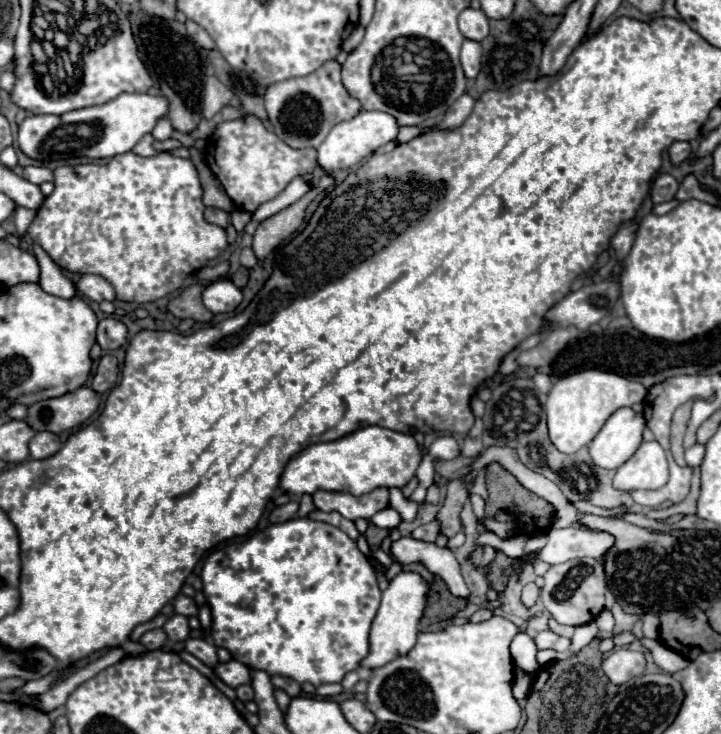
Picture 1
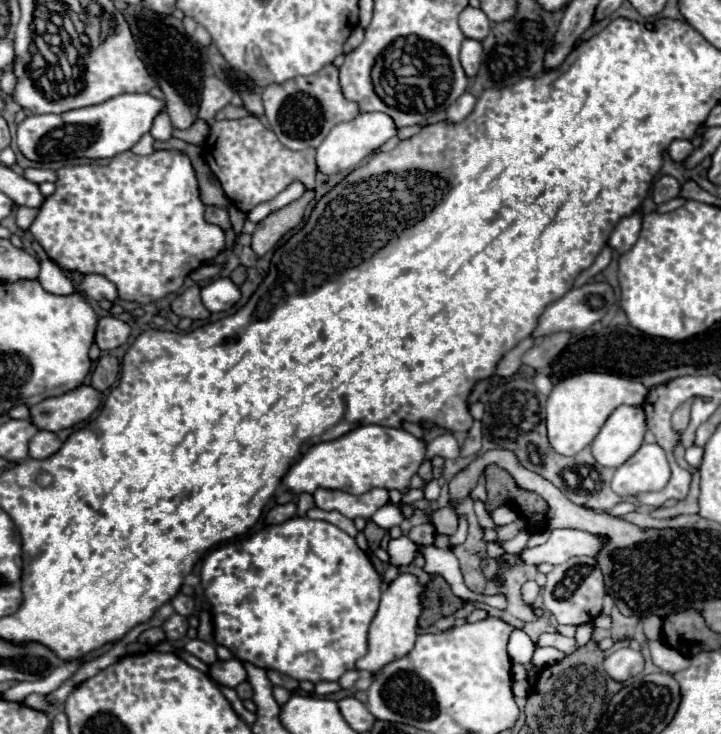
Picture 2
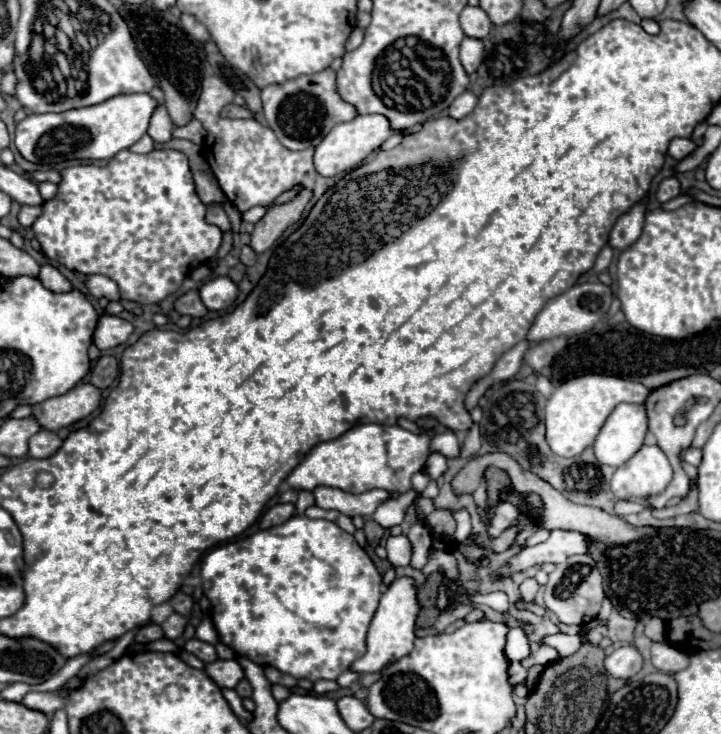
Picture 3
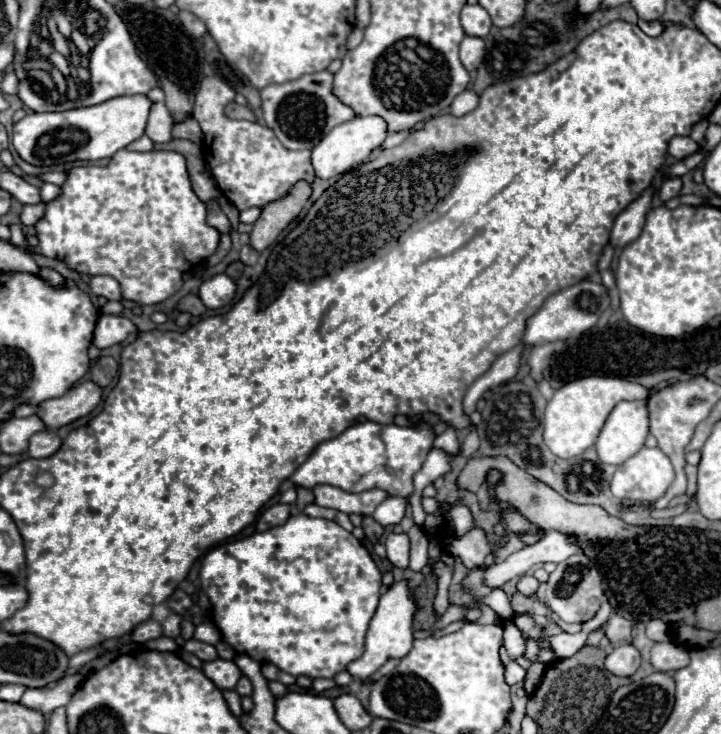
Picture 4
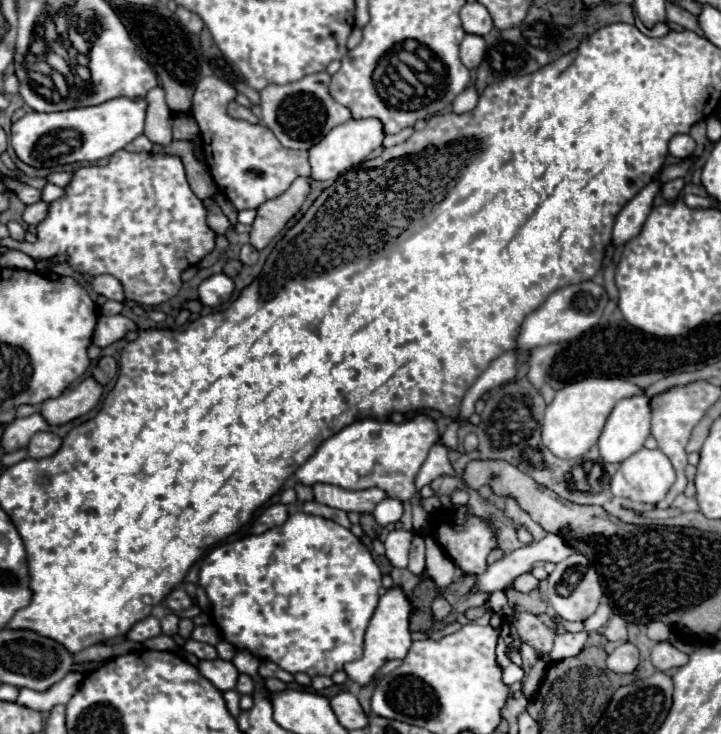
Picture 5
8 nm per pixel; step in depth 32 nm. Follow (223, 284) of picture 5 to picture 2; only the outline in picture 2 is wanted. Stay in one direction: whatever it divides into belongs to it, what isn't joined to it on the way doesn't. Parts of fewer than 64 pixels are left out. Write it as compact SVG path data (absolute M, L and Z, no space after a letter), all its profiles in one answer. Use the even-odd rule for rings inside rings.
M216 278L202 288L202 302L210 312L228 312L240 300L240 290L230 278Z

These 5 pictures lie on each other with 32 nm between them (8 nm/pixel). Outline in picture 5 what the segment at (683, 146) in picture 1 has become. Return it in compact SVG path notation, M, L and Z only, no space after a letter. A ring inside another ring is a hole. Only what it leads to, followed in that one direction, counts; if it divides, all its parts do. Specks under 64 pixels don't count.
M678 134L670 140L670 154L680 158L680 160L692 156L694 148L696 148L696 142L688 134Z

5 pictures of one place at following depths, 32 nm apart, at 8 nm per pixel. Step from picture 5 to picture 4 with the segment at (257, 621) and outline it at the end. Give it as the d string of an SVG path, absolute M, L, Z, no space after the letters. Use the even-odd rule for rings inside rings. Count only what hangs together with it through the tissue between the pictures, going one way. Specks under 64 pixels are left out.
M292 514L288 518L286 524L282 526L274 526L266 532L256 532L252 536L246 538L238 538L232 542L226 542L222 546L212 548L204 560L202 560L202 570L200 570L200 580L202 580L202 590L206 592L206 596L212 602L212 620L216 624L216 628L222 634L222 640L226 644L230 644L238 654L248 654L252 660L264 664L270 662L274 666L278 666L282 672L288 672L292 676L308 676L310 680L316 678L334 678L338 672L346 670L346 666L350 662L354 662L356 658L360 658L364 654L364 636L368 630L368 624L376 612L378 606L378 598L380 598L380 586L382 586L382 574L376 568L374 560L370 558L368 550L352 536L352 532L346 532L344 528L340 528L336 522L332 520L324 520L324 518L310 518L306 514Z

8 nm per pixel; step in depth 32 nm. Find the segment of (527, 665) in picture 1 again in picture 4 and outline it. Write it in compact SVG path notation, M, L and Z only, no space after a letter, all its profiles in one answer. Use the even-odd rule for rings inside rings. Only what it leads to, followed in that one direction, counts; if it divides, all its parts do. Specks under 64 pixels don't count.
M504 622L504 646L506 652L512 660L522 658L526 652L526 638L522 636L522 632L512 624L512 622Z

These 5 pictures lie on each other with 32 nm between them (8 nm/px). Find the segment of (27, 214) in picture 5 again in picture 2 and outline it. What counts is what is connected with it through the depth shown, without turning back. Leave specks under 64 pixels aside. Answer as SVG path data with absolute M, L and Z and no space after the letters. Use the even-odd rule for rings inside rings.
M18 208L18 212L16 212L16 224L18 224L18 228L20 230L28 230L30 228L30 224L32 224L32 220L36 218L36 214L38 214L38 210L36 208Z

